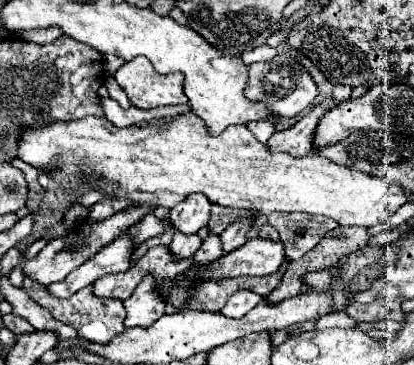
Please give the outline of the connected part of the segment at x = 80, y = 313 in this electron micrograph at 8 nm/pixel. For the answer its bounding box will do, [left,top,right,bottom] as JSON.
[22,277,126,345]

